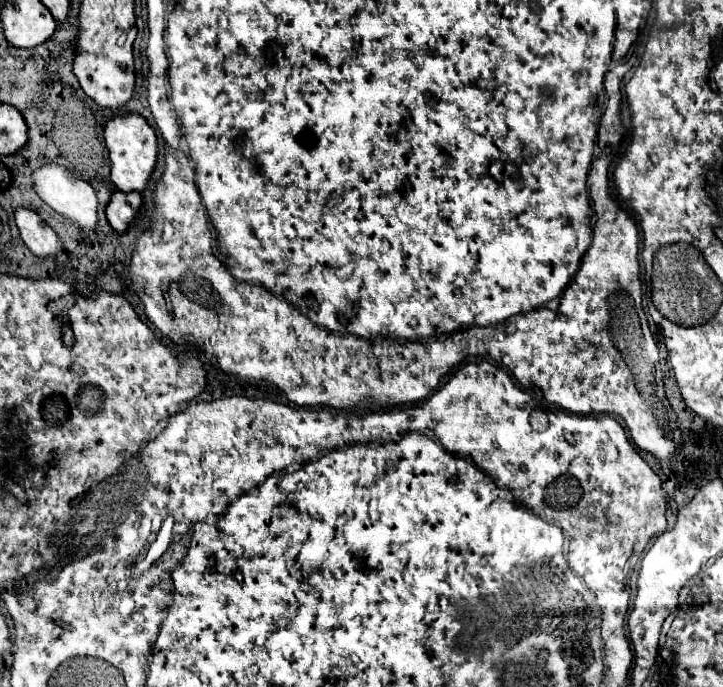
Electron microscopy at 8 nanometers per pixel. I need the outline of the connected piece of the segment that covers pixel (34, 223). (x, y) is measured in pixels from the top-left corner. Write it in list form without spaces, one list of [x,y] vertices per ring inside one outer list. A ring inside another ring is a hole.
[[[15,209],[15,223],[19,227],[23,243],[41,259],[57,257],[63,249],[61,239],[35,211]]]

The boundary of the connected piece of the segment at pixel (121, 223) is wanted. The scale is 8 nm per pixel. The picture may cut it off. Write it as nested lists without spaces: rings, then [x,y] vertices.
[[[115,191],[107,205],[107,221],[117,233],[125,233],[133,219],[139,215],[143,199],[139,193],[121,193]]]

